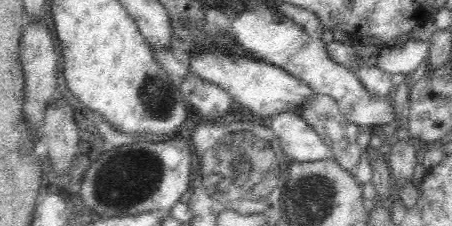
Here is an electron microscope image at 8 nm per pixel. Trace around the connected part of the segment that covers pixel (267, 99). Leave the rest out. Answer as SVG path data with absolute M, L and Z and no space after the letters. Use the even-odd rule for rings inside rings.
M204 53L202 57L196 57L190 62L193 74L200 79L219 86L226 94L230 95L237 106L240 106L241 115L256 115L260 118L270 118L282 113L296 113L303 116L303 112L314 102L319 100L318 94L311 86L304 84L301 80L294 78L284 70L264 63L262 61L244 60L236 57L228 57L216 53Z

